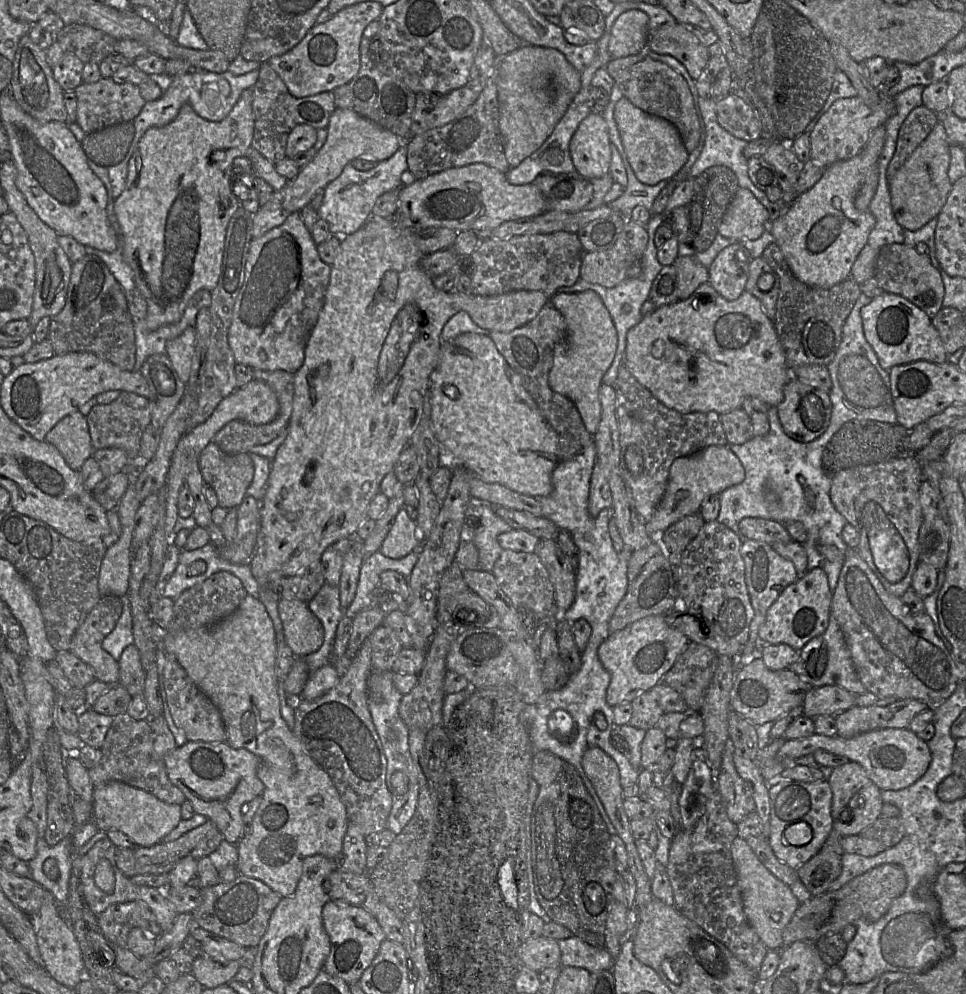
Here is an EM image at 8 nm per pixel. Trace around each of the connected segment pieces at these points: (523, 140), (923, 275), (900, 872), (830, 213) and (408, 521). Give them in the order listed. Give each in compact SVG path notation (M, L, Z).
M522 44L498 58L499 128L511 168L538 150L552 134L581 88L581 72L560 51Z
M888 244L879 249L875 275L880 287L887 293L900 295L933 319L942 308L945 289L939 271L932 265L929 255L920 254L906 244Z
M882 864L853 878L840 889L813 896L800 904L782 933L783 948L795 941L817 941L824 935L841 932L845 926L858 920L874 922L883 917L895 898L907 886L906 873L898 864Z
M881 125L855 157L827 166L812 188L794 200L776 220L768 221L768 230L788 266L806 285L830 288L851 277L852 266L876 222L870 211L859 211L854 200L867 172L878 163L885 138L886 128Z
M402 507L379 551L386 557L400 559L413 550L418 550L420 545L416 521Z

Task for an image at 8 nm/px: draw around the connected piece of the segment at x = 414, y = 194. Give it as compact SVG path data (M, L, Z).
M484 163L454 167L401 187L397 222L406 229L449 228L474 231L487 238L493 229L511 220L535 217L547 211L545 198L535 183L513 185L506 173Z

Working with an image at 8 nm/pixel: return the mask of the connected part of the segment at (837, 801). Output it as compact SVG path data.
M854 761L835 767L828 779L832 789L832 810L834 821L845 809L851 797L869 782L865 769Z

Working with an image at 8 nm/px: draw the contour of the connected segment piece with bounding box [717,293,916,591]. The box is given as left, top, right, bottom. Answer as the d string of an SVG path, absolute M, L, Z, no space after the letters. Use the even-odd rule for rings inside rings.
M863 293L857 299L844 322L836 355L827 365L832 381L832 388L828 392L832 413L827 430L811 442L796 442L784 432L777 407L770 406L767 411L770 428L766 435L753 436L744 444L728 445L743 465L745 478L740 484L719 494L717 522L734 531L742 542L746 538L740 532L739 522L745 517L780 523L801 522L807 531L807 540L803 544L807 552L807 570L822 568L827 574L831 591L837 586L844 560L826 561L818 552L817 545L833 544L843 553L850 549L842 538L842 530L848 521L837 511L830 498L833 475L855 466L916 454L909 450L911 430L897 423L889 373L880 366L876 353L864 335L860 312L871 300ZM806 490L811 490L815 495L813 509L806 502Z

